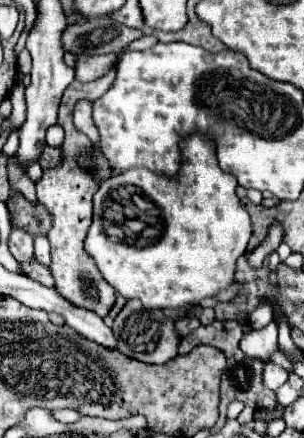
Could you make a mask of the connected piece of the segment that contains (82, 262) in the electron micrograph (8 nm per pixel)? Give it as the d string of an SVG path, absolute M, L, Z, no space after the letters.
M115 63L103 77L99 77L91 83L81 83L75 79L65 89L63 99L61 99L61 107L59 107L59 117L57 117L57 123L65 129L65 143L61 147L65 153L65 161L55 169L43 171L43 177L37 183L37 199L49 211L51 221L53 221L53 225L47 233L47 239L51 243L49 269L55 279L55 289L63 299L67 299L75 307L89 309L89 311L97 313L99 317L105 317L111 311L111 307L115 303L115 289L99 275L95 263L91 263L91 257L83 251L83 241L85 241L85 235L91 227L91 213L93 213L91 199L93 199L99 183L95 183L95 179L89 175L89 171L83 171L83 167L77 165L79 153L89 151L91 141L87 139L87 135L83 135L81 131L75 129L73 109L75 109L75 103L79 101L79 95L87 95L87 101L93 103L109 91L113 81L115 81Z

